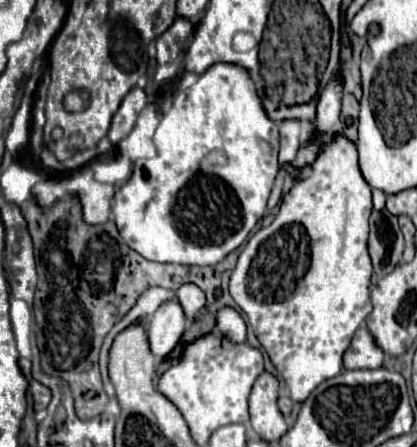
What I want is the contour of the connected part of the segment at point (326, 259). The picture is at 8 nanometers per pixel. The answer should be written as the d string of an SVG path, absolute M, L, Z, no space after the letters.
M336 135L322 147L312 163L312 173L282 197L274 221L250 237L232 271L230 295L248 315L258 341L270 355L276 371L284 377L290 397L298 403L302 403L318 383L340 373L342 355L354 331L372 311L372 263L366 251L370 211L372 191L360 173L356 145L344 135Z

